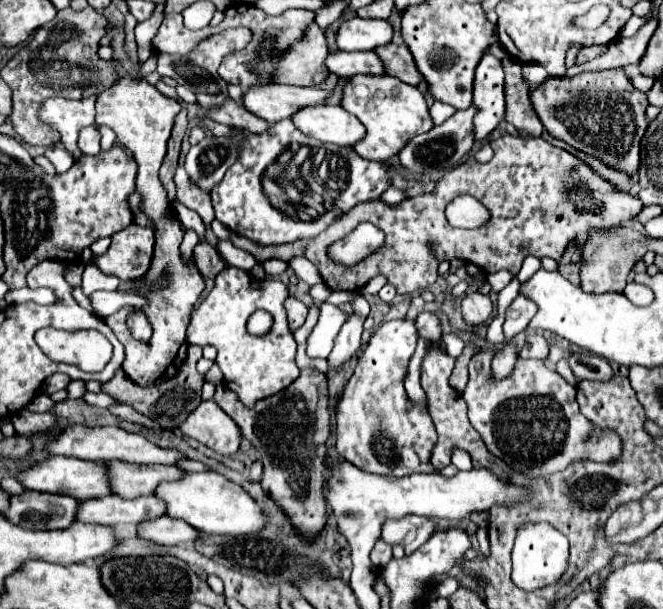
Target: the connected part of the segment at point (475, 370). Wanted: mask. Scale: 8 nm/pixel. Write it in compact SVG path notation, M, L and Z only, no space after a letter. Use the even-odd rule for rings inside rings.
M479 351L471 357L463 399L469 407L471 425L479 431L487 449L503 459L511 471L539 479L559 473L577 461L613 463L621 457L621 437L611 429L597 429L581 415L577 389L555 369L549 369L539 359L519 359L507 379L491 381L489 365L493 355L495 351Z

